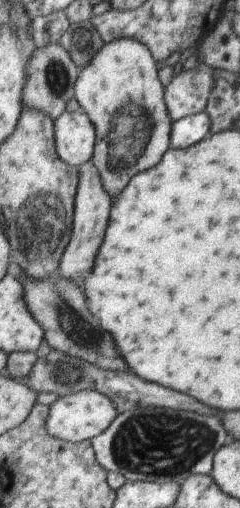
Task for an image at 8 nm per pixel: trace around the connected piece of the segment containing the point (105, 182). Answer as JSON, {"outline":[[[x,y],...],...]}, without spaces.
{"outline":[[[116,39],[104,43],[90,62],[80,71],[75,84],[76,102],[95,127],[94,152],[91,156],[102,180],[103,191],[110,197],[110,204],[139,172],[158,164],[164,152],[171,148],[173,120],[164,100],[164,80],[160,80],[160,64],[144,44],[132,39]]]}

